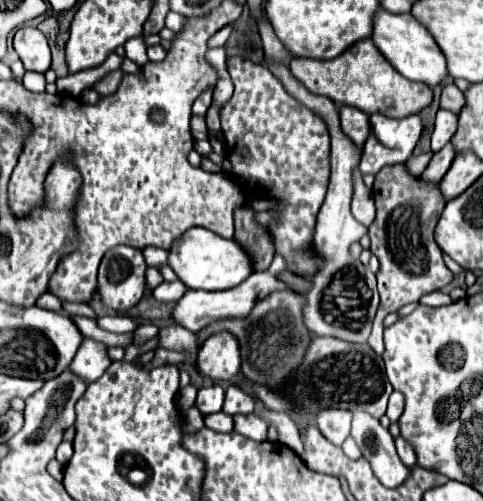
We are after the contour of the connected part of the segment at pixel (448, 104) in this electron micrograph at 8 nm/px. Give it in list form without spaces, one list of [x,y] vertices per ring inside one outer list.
[[[453,83],[445,85],[441,93],[441,109],[449,109],[457,113],[461,107],[463,107],[463,93]]]

